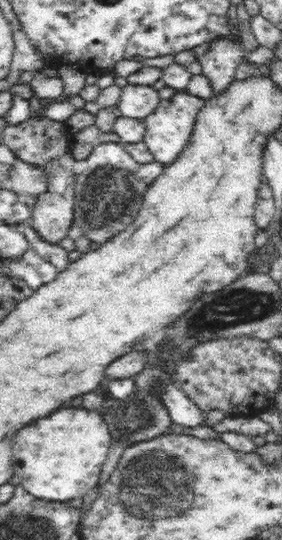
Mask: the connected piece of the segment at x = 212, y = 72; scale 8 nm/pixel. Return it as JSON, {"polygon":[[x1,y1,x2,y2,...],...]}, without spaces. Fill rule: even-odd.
{"polygon":[[228,37,210,42,210,50,198,57,204,76,209,78,213,94,224,92,234,82,234,72,246,55,242,43,230,41]]}

